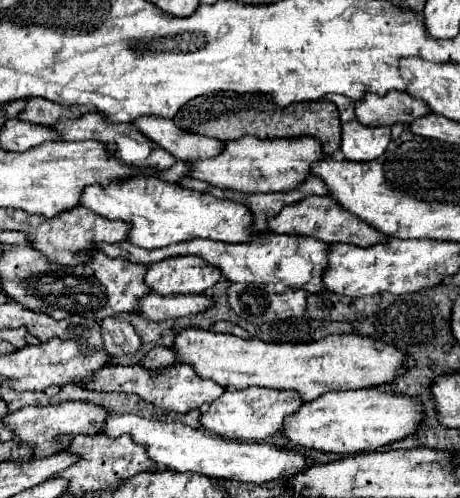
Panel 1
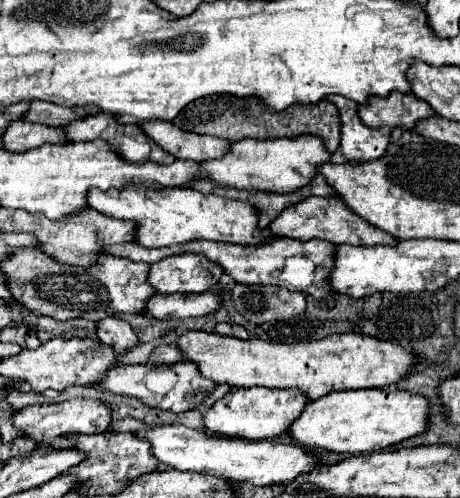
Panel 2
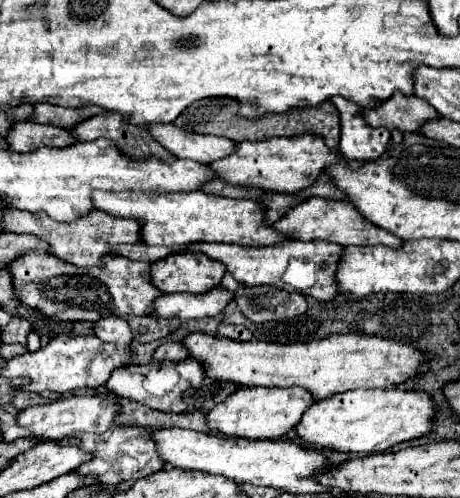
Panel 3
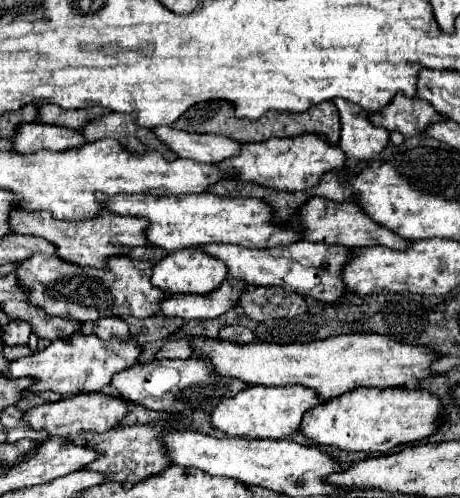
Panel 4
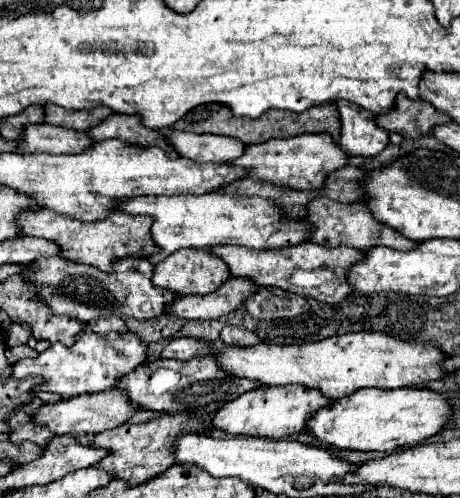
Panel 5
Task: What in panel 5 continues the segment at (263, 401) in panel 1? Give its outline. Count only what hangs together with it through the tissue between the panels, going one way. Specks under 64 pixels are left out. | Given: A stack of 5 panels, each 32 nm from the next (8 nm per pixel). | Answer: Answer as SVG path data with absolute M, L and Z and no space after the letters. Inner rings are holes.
M268 386L264 392L246 392L244 396L238 396L232 400L232 404L224 404L220 412L214 416L214 426L218 430L230 432L230 434L244 434L244 436L260 436L260 438L288 438L292 434L300 434L306 430L306 422L320 410L330 406L332 400L322 396L320 390L308 388L308 386Z

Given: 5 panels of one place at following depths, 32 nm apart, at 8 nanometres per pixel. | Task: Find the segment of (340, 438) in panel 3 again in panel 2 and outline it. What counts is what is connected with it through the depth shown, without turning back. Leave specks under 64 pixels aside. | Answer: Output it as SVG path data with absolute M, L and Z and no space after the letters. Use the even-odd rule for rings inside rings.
M398 388L330 392L320 400L308 402L308 408L304 408L300 418L292 424L290 432L294 434L294 440L304 448L368 454L422 434L428 430L428 414L428 400L422 394L412 394Z

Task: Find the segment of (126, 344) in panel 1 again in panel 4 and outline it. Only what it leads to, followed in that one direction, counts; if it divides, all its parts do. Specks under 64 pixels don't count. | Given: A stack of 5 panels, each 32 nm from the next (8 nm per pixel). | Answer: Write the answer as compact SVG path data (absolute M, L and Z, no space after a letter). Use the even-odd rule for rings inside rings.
M108 316L108 318L100 318L92 324L92 332L100 338L112 338L112 336L130 336L128 324L122 318L116 316Z

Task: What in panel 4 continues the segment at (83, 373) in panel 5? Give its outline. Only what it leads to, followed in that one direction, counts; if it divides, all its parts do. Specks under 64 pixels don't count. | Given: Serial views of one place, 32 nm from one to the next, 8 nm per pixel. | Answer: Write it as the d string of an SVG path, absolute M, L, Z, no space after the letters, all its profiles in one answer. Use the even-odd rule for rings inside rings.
M78 332L76 336L72 336L72 342L64 342L64 340L56 340L52 342L46 350L36 352L34 356L26 356L20 360L14 360L10 364L8 370L8 378L24 378L30 376L36 382L32 384L32 392L42 392L42 390L50 390L50 392L58 392L64 398L80 394L80 392L100 392L102 388L106 388L112 382L112 376L118 372L124 372L128 368L132 368L134 364L138 364L142 346L130 336L128 340L120 340L120 338L110 338L110 340L102 340L94 334L82 334Z

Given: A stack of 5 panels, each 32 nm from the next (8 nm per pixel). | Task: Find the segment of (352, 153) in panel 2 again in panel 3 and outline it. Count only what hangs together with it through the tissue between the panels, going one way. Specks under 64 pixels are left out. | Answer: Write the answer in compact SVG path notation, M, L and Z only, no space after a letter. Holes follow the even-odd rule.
M334 96L332 102L340 112L342 136L340 136L340 152L350 160L376 160L388 146L390 130L388 128L372 128L364 116L362 108L346 98Z

